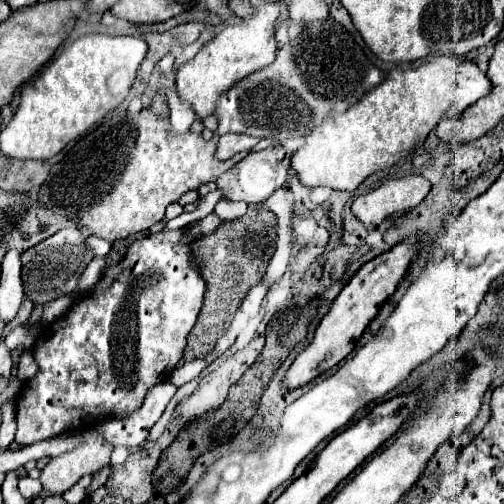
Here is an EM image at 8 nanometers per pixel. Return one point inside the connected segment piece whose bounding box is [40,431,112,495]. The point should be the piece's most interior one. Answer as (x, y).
(93, 453)

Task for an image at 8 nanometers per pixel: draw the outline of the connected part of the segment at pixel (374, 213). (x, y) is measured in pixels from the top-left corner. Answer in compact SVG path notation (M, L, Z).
M406 175L382 183L378 189L360 195L352 203L352 213L364 225L378 225L394 213L412 211L430 191L430 181L422 175Z

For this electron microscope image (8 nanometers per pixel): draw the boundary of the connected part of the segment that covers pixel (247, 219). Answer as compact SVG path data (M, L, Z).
M250 205L246 215L236 221L224 221L214 233L204 235L192 243L192 251L196 255L198 269L202 279L206 281L206 297L202 311L194 329L188 335L188 345L184 351L184 361L192 361L196 357L204 357L216 345L234 313L242 305L244 295L262 279L262 273L268 267L270 257L276 249L276 215L264 207Z

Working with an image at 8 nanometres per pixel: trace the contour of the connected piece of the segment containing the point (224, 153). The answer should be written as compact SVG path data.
M228 133L228 135L222 135L220 141L218 141L218 147L216 147L216 159L224 161L224 159L230 159L232 155L240 153L240 151L250 151L260 139L256 137L250 137L250 135L238 135L238 133Z

